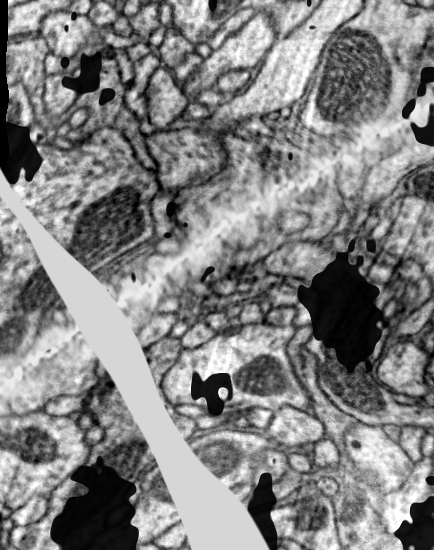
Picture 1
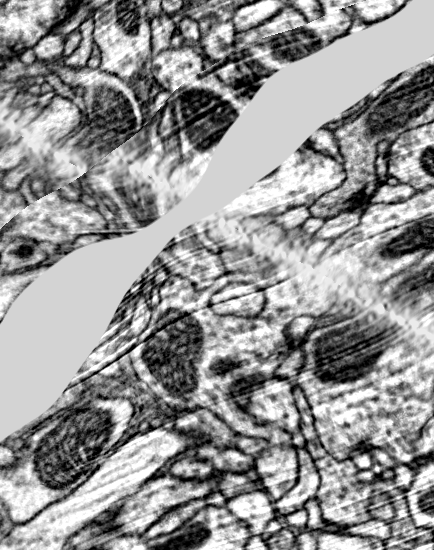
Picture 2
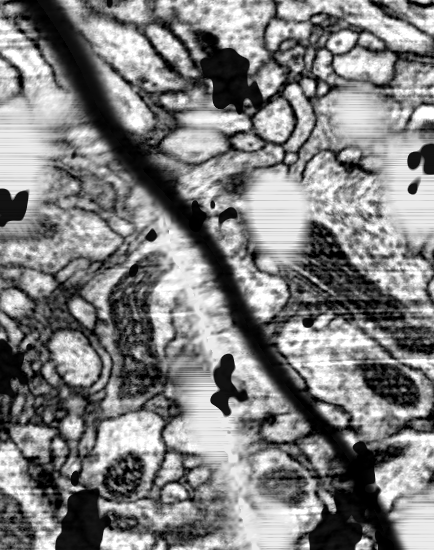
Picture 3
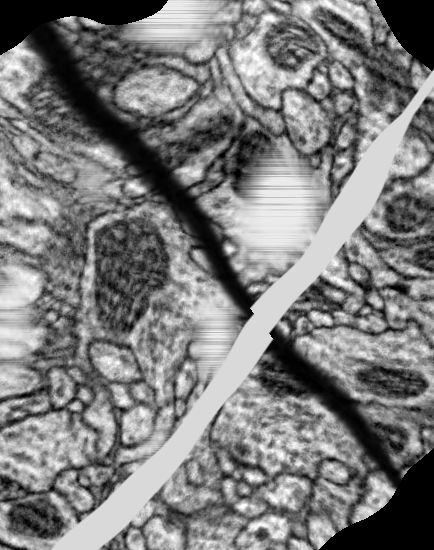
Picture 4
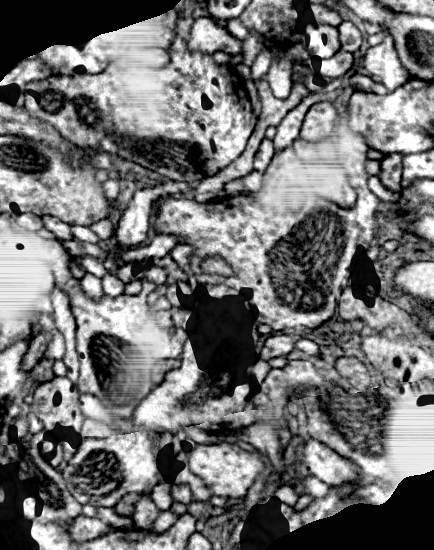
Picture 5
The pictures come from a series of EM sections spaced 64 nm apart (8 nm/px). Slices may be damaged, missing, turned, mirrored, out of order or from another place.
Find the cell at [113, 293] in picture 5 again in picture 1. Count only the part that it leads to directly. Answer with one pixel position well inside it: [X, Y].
[200, 334]

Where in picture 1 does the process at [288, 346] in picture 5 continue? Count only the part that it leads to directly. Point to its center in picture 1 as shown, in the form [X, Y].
[349, 182]

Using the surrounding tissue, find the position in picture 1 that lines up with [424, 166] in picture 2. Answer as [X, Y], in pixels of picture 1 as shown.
[45, 440]

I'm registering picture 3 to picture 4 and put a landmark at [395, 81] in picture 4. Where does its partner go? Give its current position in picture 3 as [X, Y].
[205, 539]

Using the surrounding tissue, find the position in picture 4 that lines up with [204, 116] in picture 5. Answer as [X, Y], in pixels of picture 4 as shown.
[272, 420]

